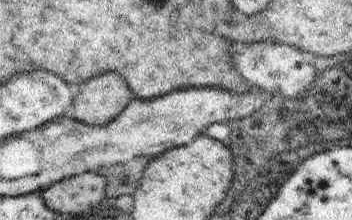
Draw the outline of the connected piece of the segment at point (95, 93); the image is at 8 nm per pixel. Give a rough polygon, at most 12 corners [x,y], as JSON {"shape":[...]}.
{"shape":[[117,73],[81,85],[69,115],[85,125],[115,121],[131,91]]}

